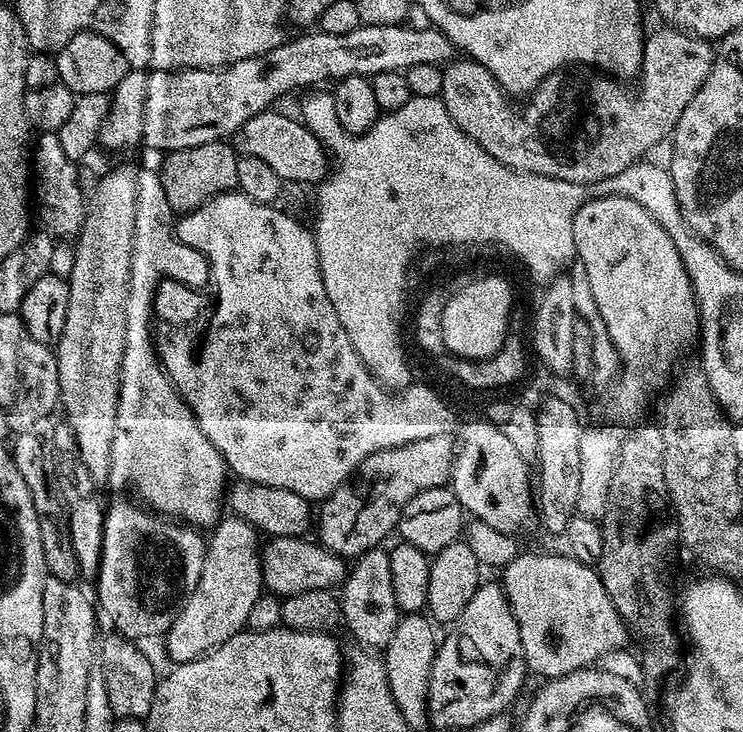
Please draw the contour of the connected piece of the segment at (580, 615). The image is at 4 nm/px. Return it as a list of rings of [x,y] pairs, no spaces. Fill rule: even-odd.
[[[524,550],[514,558],[514,562],[502,569],[502,587],[518,622],[524,663],[529,673],[537,672],[538,675],[544,676],[540,678],[577,672],[579,668],[595,665],[600,657],[608,652],[619,652],[629,647],[630,629],[619,616],[614,602],[610,600],[610,595],[597,575],[597,569],[591,564],[578,562],[571,554],[563,555],[551,556],[548,552]]]

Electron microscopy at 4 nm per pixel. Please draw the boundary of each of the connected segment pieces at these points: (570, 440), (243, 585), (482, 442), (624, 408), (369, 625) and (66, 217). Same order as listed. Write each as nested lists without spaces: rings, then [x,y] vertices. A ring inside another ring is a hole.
[[[549,395],[539,404],[536,415],[538,426],[538,440],[540,454],[540,484],[538,480],[538,518],[544,522],[544,528],[548,532],[562,534],[568,528],[570,518],[577,515],[579,484],[581,481],[581,439],[584,432],[580,420],[576,417],[576,408],[568,400],[560,396]]]
[[[228,514],[211,529],[210,535],[206,540],[206,558],[202,562],[202,578],[198,578],[198,586],[194,586],[190,598],[184,603],[178,618],[174,618],[174,622],[169,626],[162,640],[173,665],[196,660],[199,656],[204,656],[207,652],[222,646],[222,642],[234,638],[234,634],[245,631],[247,624],[244,623],[251,618],[252,612],[257,611],[256,603],[265,591],[260,561],[262,536],[256,531],[256,527],[250,522]]]
[[[491,419],[472,420],[458,435],[456,461],[452,464],[450,487],[469,517],[494,526],[505,534],[517,534],[534,520],[534,484],[528,481],[529,461],[518,454],[510,438]],[[472,448],[476,461],[472,464]]]
[[[599,196],[597,200],[588,200],[585,204],[579,205],[574,214],[574,242],[576,243],[578,259],[586,264],[587,277],[590,278],[594,302],[597,303],[598,312],[602,316],[606,330],[609,331],[610,341],[614,342],[614,346],[617,347],[617,352],[620,355],[619,377],[607,393],[608,401],[604,404],[604,412],[613,420],[613,425],[628,424],[627,426],[632,426],[645,419],[644,411],[647,410],[648,403],[652,400],[652,395],[660,391],[660,393],[663,393],[669,387],[668,371],[679,362],[680,355],[691,344],[693,347],[697,343],[700,334],[700,307],[696,305],[696,295],[692,289],[690,278],[686,274],[686,266],[682,264],[682,258],[678,256],[678,246],[674,246],[670,234],[666,234],[666,230],[662,230],[662,226],[658,226],[655,218],[642,206],[638,206],[638,202],[634,202],[629,196]]]
[[[383,547],[355,557],[348,576],[338,592],[343,627],[348,627],[357,645],[368,650],[383,650],[394,638],[394,630],[402,619],[400,607],[394,602],[394,582],[390,575],[390,558]]]
[[[55,132],[39,133],[36,139],[32,150],[32,188],[41,225],[53,237],[75,237],[86,215],[86,188],[80,182],[79,167],[62,149]]]

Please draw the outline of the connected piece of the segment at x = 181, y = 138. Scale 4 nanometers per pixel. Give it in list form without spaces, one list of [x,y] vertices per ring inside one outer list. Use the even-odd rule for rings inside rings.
[[[407,23],[403,24],[391,24],[390,26],[370,26],[369,24],[361,24],[359,28],[355,28],[354,30],[350,30],[350,34],[326,34],[325,32],[321,32],[319,30],[308,30],[305,31],[303,34],[296,34],[300,36],[296,36],[293,38],[285,39],[284,43],[279,44],[277,48],[274,50],[270,50],[266,54],[262,54],[261,56],[255,56],[254,58],[242,58],[242,62],[234,62],[233,64],[227,64],[225,68],[176,68],[174,71],[170,70],[130,70],[126,74],[126,78],[122,78],[122,82],[118,82],[118,86],[112,91],[111,98],[112,98],[112,105],[110,106],[110,114],[106,114],[106,122],[102,122],[102,130],[100,131],[100,138],[98,141],[99,147],[102,149],[104,148],[136,148],[141,144],[144,148],[157,148],[160,151],[160,154],[167,154],[169,152],[173,152],[174,150],[186,150],[190,146],[202,146],[206,142],[214,142],[215,140],[223,140],[227,141],[229,138],[235,137],[236,131],[238,131],[243,124],[246,122],[250,122],[250,118],[254,118],[254,114],[262,114],[263,112],[269,111],[273,107],[272,104],[275,102],[279,96],[284,96],[287,92],[292,92],[295,88],[304,88],[303,90],[311,89],[313,86],[324,86],[324,84],[329,80],[329,82],[335,82],[337,80],[341,80],[342,78],[346,78],[347,76],[366,76],[372,77],[374,74],[382,74],[383,72],[405,72],[410,66],[420,66],[422,64],[438,64],[444,66],[448,64],[449,61],[453,59],[454,56],[454,46],[449,42],[446,38],[446,34],[442,34],[440,29],[434,27],[427,27],[427,28],[414,28],[409,26]]]

